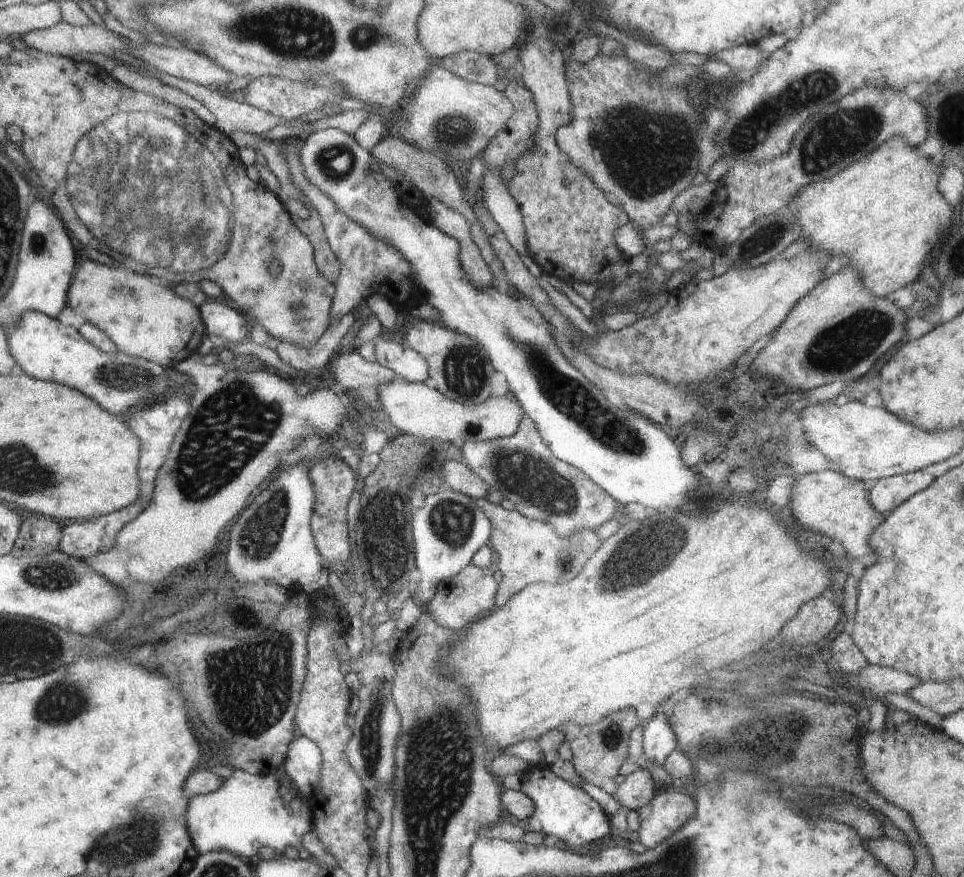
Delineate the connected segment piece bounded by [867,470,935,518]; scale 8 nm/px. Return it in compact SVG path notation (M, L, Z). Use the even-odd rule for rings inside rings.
M924 470L878 479L874 487L867 491L869 502L883 518L906 499L922 492L934 479Z

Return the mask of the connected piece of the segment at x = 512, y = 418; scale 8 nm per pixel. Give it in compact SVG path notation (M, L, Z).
M402 378L382 383L378 386L378 402L383 418L400 434L410 435L417 440L439 440L443 443L452 443L456 438L475 443L476 441L489 441L498 437L509 437L516 434L521 424L524 411L511 392L504 397L489 398L485 403L473 407L446 398L439 390L429 388L425 383L411 383Z

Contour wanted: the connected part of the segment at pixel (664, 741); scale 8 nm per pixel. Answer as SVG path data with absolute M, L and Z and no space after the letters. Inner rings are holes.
M659 711L653 718L642 723L644 756L658 766L663 766L665 758L677 750L677 736L666 716Z

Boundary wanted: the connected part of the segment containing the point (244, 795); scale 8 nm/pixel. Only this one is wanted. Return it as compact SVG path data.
M232 769L231 776L223 779L218 790L189 798L185 808L185 825L198 855L226 850L238 856L254 856L261 846L270 846L272 850L282 854L286 846L299 851L302 837L313 830L313 816L308 806L292 784L290 787L286 786L273 775L251 775L240 769Z

